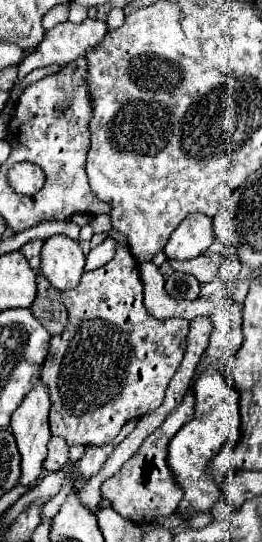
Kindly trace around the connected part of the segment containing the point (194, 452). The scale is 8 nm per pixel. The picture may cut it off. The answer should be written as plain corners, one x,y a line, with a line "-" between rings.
208,368
194,384
194,398
194,418
188,424
184,424
170,440
166,458
176,482
180,484
180,488
184,488
184,496
178,504
176,514
186,520
196,512
208,512
216,504
220,496
220,486
216,484
216,480
212,480
212,476
206,474
206,468
226,442
234,444
240,436
238,392
234,392
234,388
226,382
224,370

